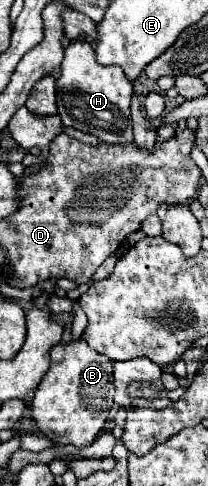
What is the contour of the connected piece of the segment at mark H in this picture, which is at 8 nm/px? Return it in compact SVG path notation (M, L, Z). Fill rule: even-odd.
M73 40L65 50L65 60L61 68L63 72L57 80L57 108L63 126L93 134L107 144L131 144L133 128L129 118L129 102L133 94L133 84L127 80L121 68L97 64L93 46L79 40Z

